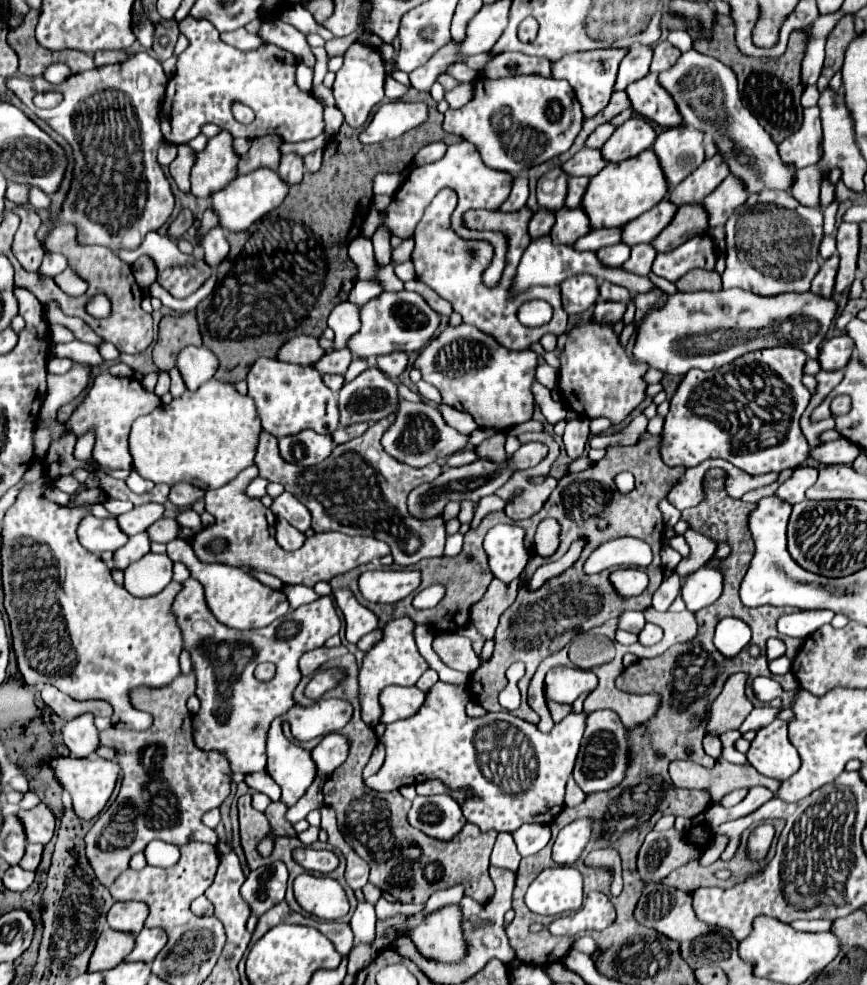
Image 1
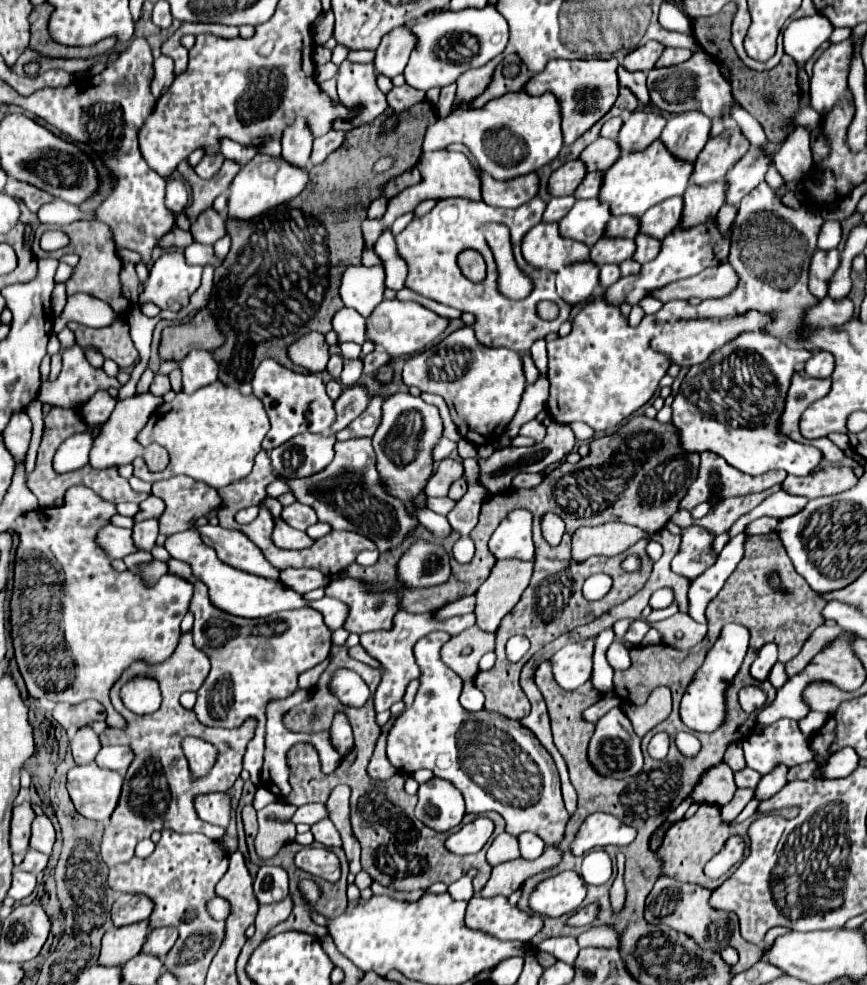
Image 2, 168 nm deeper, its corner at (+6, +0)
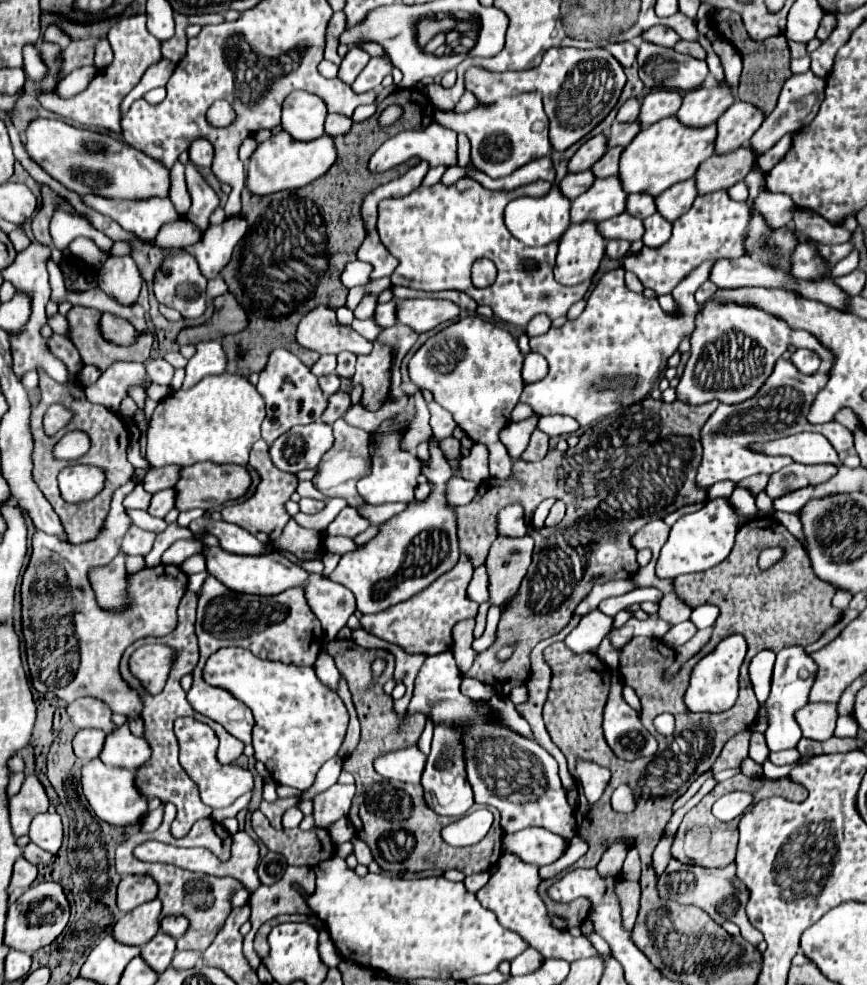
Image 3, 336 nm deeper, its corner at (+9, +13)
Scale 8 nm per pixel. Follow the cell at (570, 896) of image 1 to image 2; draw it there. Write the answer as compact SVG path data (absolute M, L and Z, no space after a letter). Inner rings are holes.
M562 872L538 884L530 896L530 906L540 916L558 918L580 908L586 898L586 882L576 872Z

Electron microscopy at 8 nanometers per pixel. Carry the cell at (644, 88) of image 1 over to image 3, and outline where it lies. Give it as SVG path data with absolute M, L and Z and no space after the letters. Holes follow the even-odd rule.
M625 41L625 43L611 43L605 47L623 67L631 67L637 61L637 45Z

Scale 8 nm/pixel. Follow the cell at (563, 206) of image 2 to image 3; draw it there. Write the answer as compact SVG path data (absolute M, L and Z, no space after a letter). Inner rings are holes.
M583 171L583 173L573 173L573 175L565 175L565 179L559 183L559 189L565 197L575 199L581 193L585 193L589 189L589 185L595 181L591 171Z

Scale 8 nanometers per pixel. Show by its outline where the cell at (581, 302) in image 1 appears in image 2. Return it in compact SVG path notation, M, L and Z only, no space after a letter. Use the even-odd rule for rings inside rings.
M592 260L576 262L562 268L556 274L556 288L560 298L564 298L568 304L580 304L588 300L598 286L598 274L600 268Z

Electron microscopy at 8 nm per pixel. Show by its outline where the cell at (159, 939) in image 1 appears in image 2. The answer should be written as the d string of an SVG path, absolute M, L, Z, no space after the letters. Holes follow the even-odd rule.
M156 928L148 934L148 942L144 944L142 952L156 954L158 958L164 958L164 954L170 952L174 942L178 940L178 930L176 928Z

